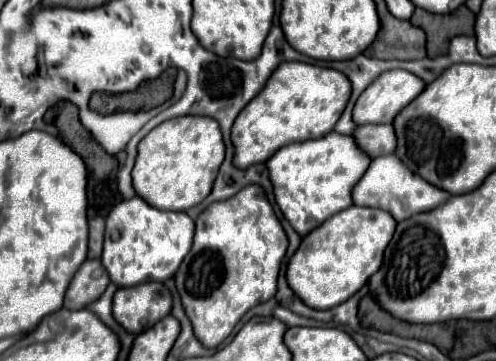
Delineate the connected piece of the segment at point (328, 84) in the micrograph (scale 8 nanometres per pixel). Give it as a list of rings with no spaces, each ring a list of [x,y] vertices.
[[[282,62],[266,82],[264,90],[234,120],[234,166],[248,168],[252,164],[266,162],[282,146],[328,134],[342,116],[350,92],[352,84],[348,76],[334,68],[322,68],[306,62]]]

